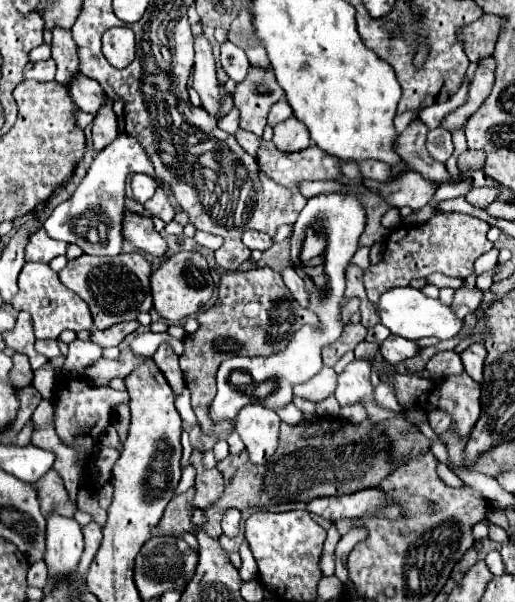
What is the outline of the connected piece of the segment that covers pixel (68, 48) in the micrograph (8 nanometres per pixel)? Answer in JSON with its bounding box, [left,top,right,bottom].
[52,29,78,83]

